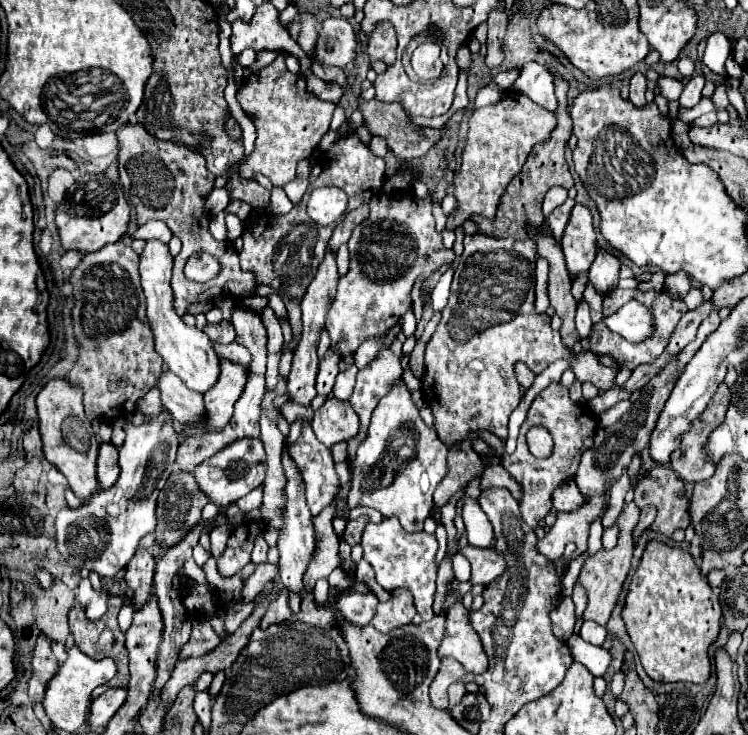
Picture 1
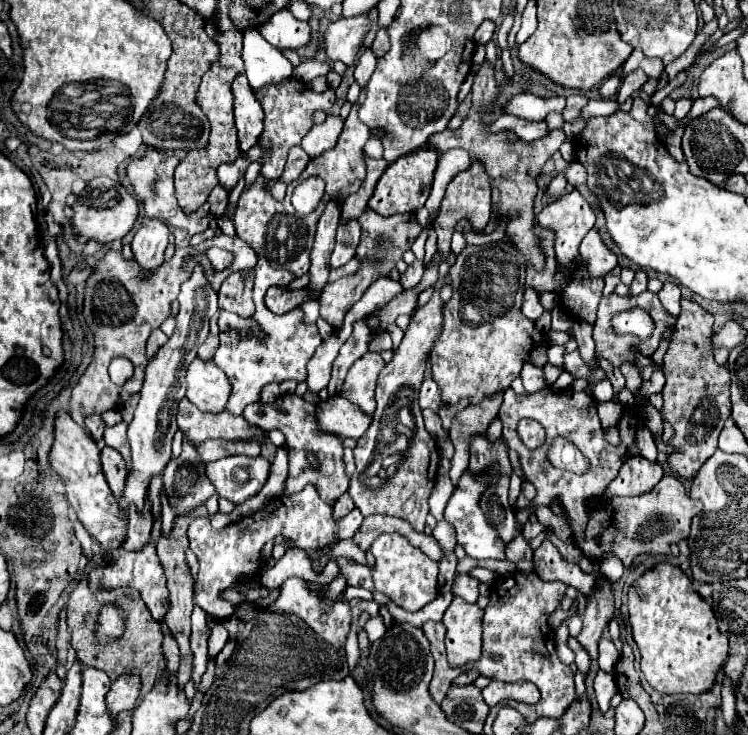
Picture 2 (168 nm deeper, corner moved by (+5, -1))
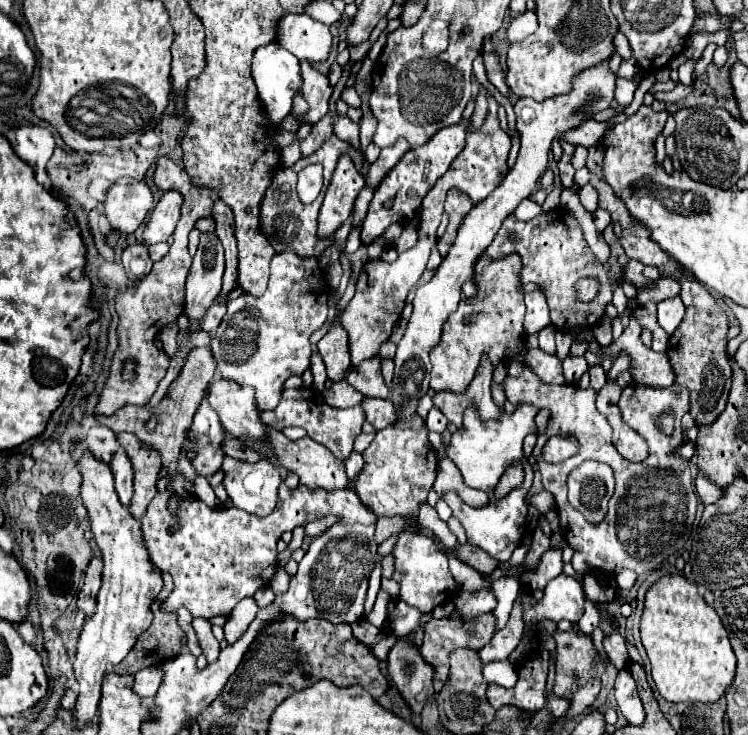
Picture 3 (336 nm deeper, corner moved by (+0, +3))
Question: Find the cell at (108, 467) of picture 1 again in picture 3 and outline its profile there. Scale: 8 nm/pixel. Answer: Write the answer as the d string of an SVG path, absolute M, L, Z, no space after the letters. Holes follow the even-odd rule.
M124 449L116 451L110 461L114 481L116 481L116 493L120 497L122 505L130 505L132 499L132 463L128 463L128 455Z

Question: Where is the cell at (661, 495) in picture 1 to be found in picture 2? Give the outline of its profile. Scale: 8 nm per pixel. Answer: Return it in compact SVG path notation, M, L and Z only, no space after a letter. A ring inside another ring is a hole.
M511 387L505 391L503 405L499 409L499 417L503 421L503 437L507 439L509 447L515 449L521 457L521 467L527 477L537 489L535 507L537 505L551 505L551 501L559 499L565 515L569 517L569 527L573 531L573 541L583 551L585 557L601 561L605 557L619 557L623 567L629 567L635 557L645 553L657 553L665 555L669 553L671 543L679 543L687 539L691 519L701 511L699 501L691 501L682 481L679 477L667 475L663 477L649 493L635 497L621 497L613 495L611 499L605 499L607 485L617 477L617 471L621 465L629 459L639 455L639 449L635 445L635 433L637 427L645 427L645 419L637 409L623 409L617 429L621 433L621 445L613 447L605 441L601 433L601 421L597 417L597 405L591 401L591 395L587 391L551 391L543 389L537 393L525 393L517 395ZM521 419L535 419L543 423L545 429L545 443L537 449L527 449L523 441L517 435L517 423ZM555 437L567 437L571 439L581 453L589 459L590 469L582 474L555 469L547 465L545 453L547 447L551 447L551 439Z

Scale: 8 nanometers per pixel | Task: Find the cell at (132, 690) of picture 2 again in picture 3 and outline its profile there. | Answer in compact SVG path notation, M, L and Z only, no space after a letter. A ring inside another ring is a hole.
M146 667L136 673L132 689L136 689L136 695L140 695L142 699L152 699L158 691L160 681L162 681L162 671L158 667Z

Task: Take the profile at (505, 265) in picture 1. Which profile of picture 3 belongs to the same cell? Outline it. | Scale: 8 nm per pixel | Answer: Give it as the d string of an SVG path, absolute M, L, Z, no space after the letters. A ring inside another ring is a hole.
M484 253L474 267L474 285L478 293L470 299L460 301L458 309L448 317L442 329L438 347L432 349L432 381L430 387L436 391L464 393L472 383L482 357L488 357L498 367L508 351L526 347L524 331L524 291L520 281L520 255L510 253L502 259L488 259Z

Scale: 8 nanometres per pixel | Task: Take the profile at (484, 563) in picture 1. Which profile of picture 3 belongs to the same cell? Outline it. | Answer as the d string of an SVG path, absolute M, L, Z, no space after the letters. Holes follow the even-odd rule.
M552 437L544 445L544 459L548 459L548 463L560 463L560 461L576 455L576 451L578 451L576 439L572 439L572 437Z

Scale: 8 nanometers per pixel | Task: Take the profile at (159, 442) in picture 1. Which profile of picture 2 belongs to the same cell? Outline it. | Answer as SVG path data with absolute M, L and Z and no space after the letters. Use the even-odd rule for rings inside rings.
M195 265L191 277L181 285L181 293L177 297L177 301L179 301L179 313L175 317L175 321L177 321L175 333L165 341L165 345L159 347L159 351L147 363L145 381L139 391L141 399L135 409L133 421L129 423L133 471L127 477L125 493L119 499L121 505L143 507L151 477L157 473L163 473L167 461L171 459L171 441L177 431L177 419L175 419L177 405L179 405L179 399L183 399L185 391L187 391L187 383L185 383L187 367L195 359L199 345L209 335L209 319L217 313L217 291L207 281L205 269L201 265Z

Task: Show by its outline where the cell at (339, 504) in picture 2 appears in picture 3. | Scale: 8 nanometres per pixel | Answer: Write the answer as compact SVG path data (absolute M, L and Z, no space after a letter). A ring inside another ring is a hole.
M352 453L350 459L346 461L346 471L348 471L348 477L350 477L346 489L354 489L354 481L356 481L356 477L360 475L362 469L364 469L364 459L362 459L362 455L360 455L360 453Z

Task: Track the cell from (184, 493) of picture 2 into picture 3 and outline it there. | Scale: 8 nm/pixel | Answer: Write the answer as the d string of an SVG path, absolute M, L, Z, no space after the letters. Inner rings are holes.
M204 397L188 433L190 443L196 447L196 457L190 459L196 475L212 477L220 469L222 455L224 455L220 443L224 441L224 437L226 435L222 423Z

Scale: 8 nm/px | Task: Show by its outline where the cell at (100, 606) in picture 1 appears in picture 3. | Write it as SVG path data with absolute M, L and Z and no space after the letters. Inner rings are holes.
M284 483L280 485L280 497L278 497L278 505L276 509L266 515L266 517L258 517L258 515L248 515L246 511L240 511L236 507L230 509L210 509L208 505L204 505L200 499L192 497L186 499L180 507L180 511L176 515L168 513L168 491L166 493L158 493L152 503L148 505L146 515L142 517L142 533L144 533L144 545L148 549L150 561L156 569L164 569L172 575L174 579L174 589L168 595L168 599L162 603L164 611L176 611L180 607L186 607L194 617L204 617L204 619L212 619L212 617L226 617L238 601L242 601L244 597L252 597L260 587L266 587L268 581L272 579L274 571L276 571L276 541L280 539L280 535L284 531L294 531L300 525L306 525L308 521L318 521L322 517L334 515L338 517L338 523L342 525L376 525L376 515L360 501L360 497L354 491L346 491L346 489L336 489L336 491L322 491L322 489L310 489L304 487L302 483L296 489L286 487Z

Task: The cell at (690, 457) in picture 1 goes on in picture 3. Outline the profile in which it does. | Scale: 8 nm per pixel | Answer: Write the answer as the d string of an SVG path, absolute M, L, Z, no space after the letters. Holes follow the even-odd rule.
M688 277L682 283L680 297L686 305L686 315L678 329L670 335L668 343L668 359L674 371L686 371L684 375L676 375L676 385L688 387L690 391L690 415L696 421L696 427L712 425L718 415L724 411L728 401L728 391L732 385L732 369L726 357L726 335L728 335L728 315L718 307L712 295Z

